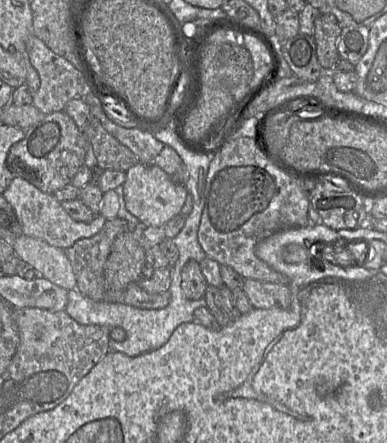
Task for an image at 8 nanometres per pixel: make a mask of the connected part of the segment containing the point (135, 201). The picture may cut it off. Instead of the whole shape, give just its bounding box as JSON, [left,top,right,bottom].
[123,162,188,227]

